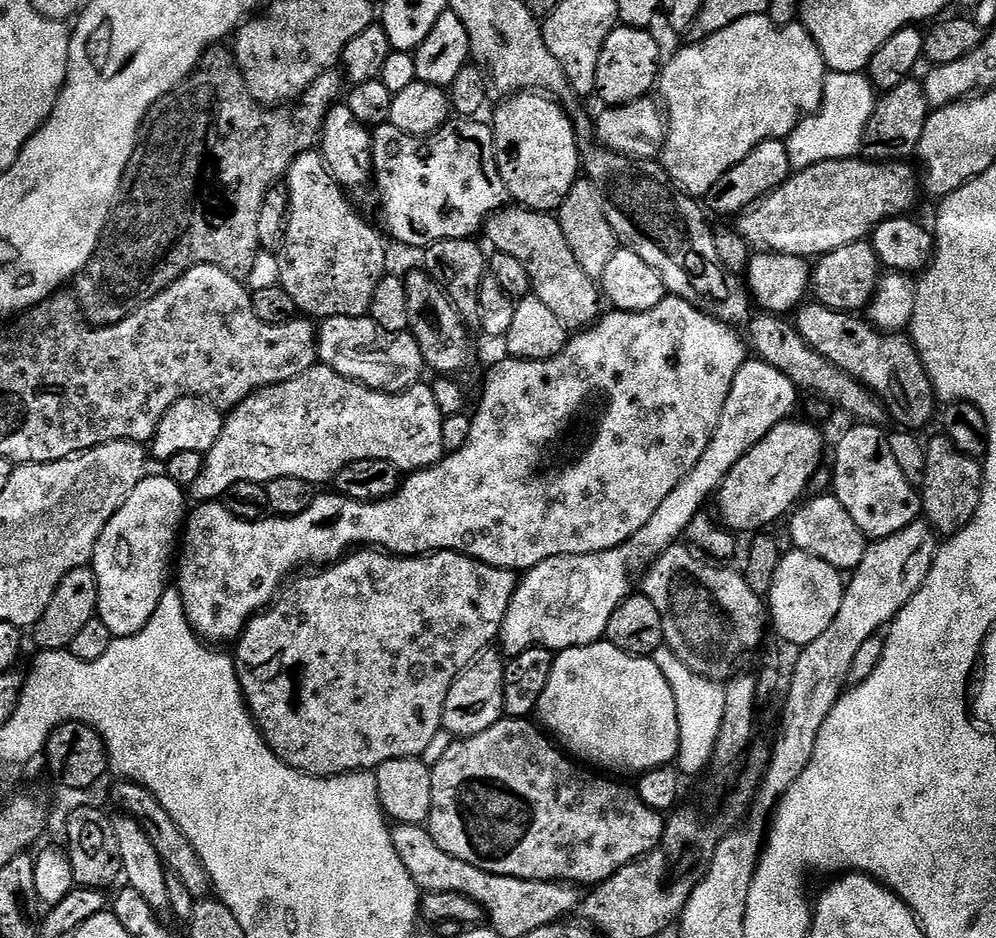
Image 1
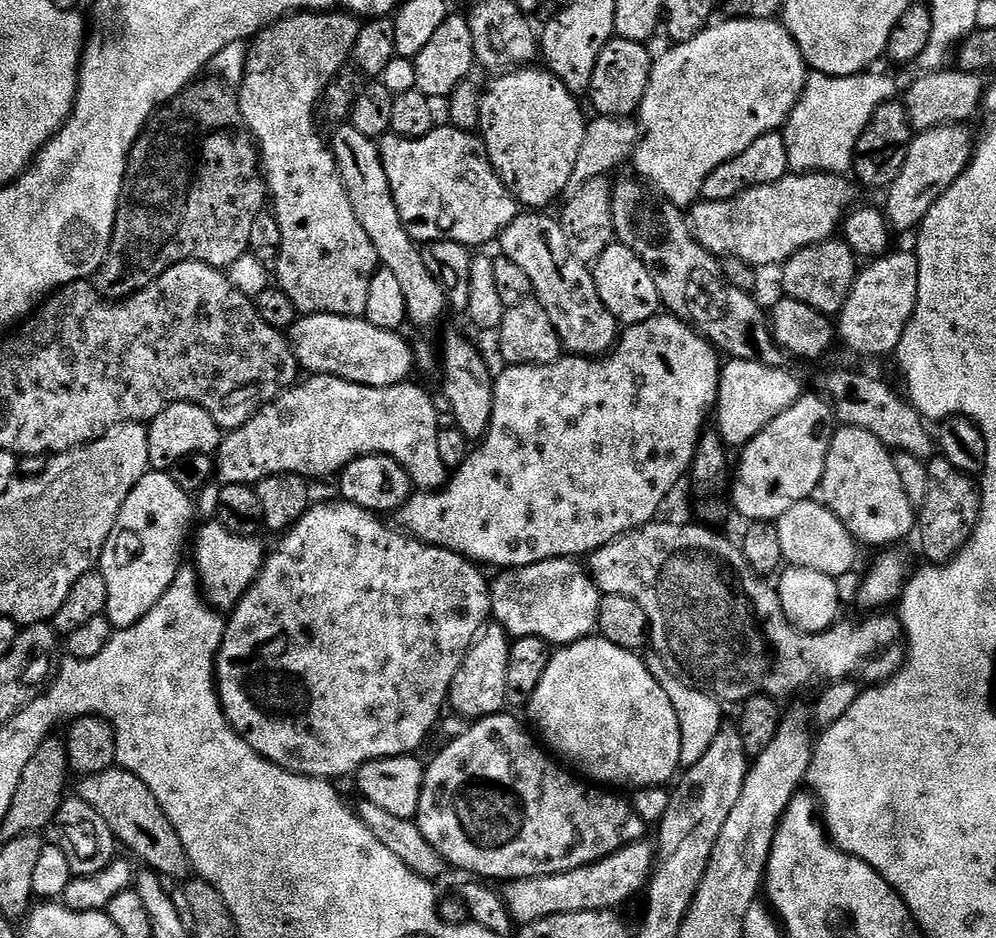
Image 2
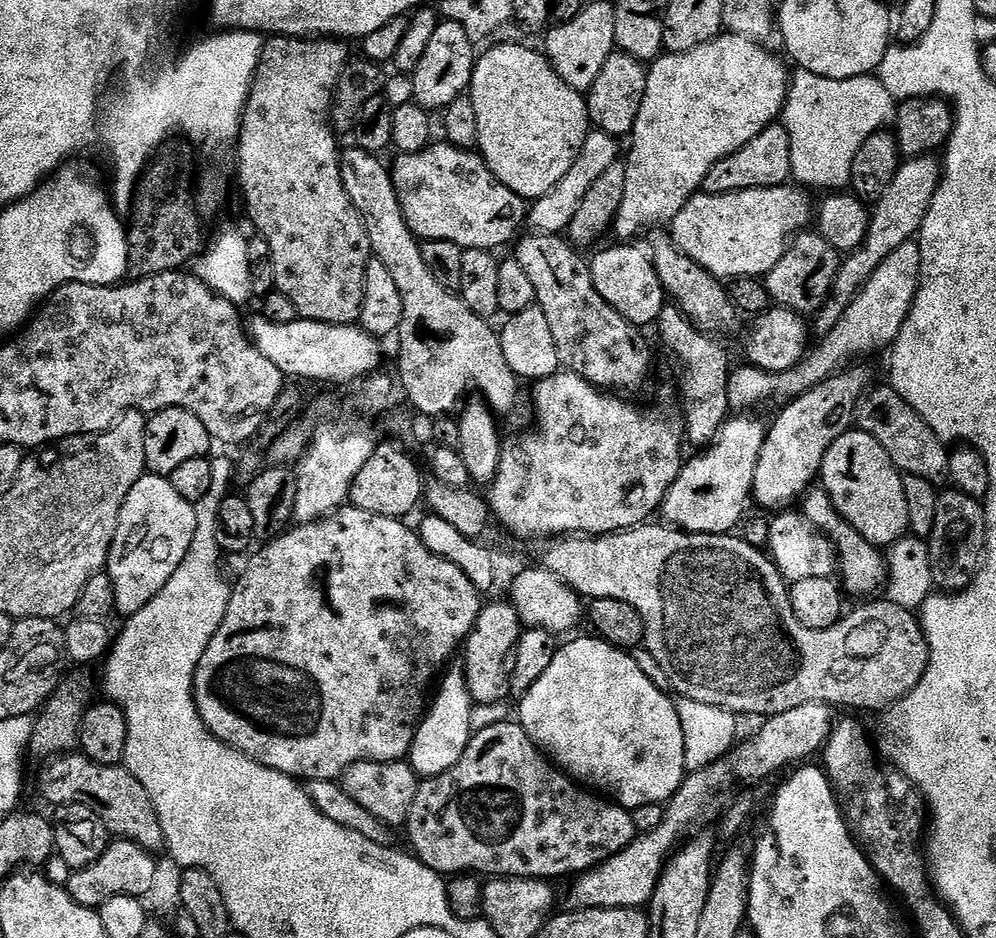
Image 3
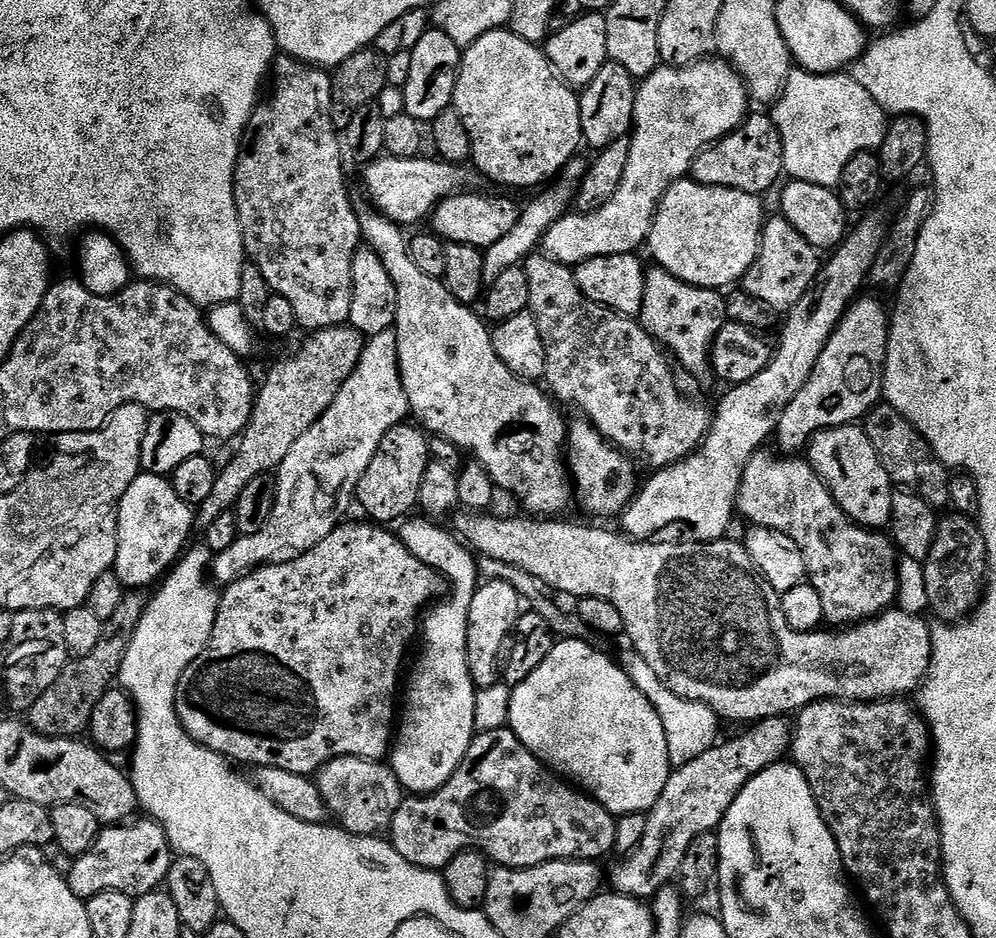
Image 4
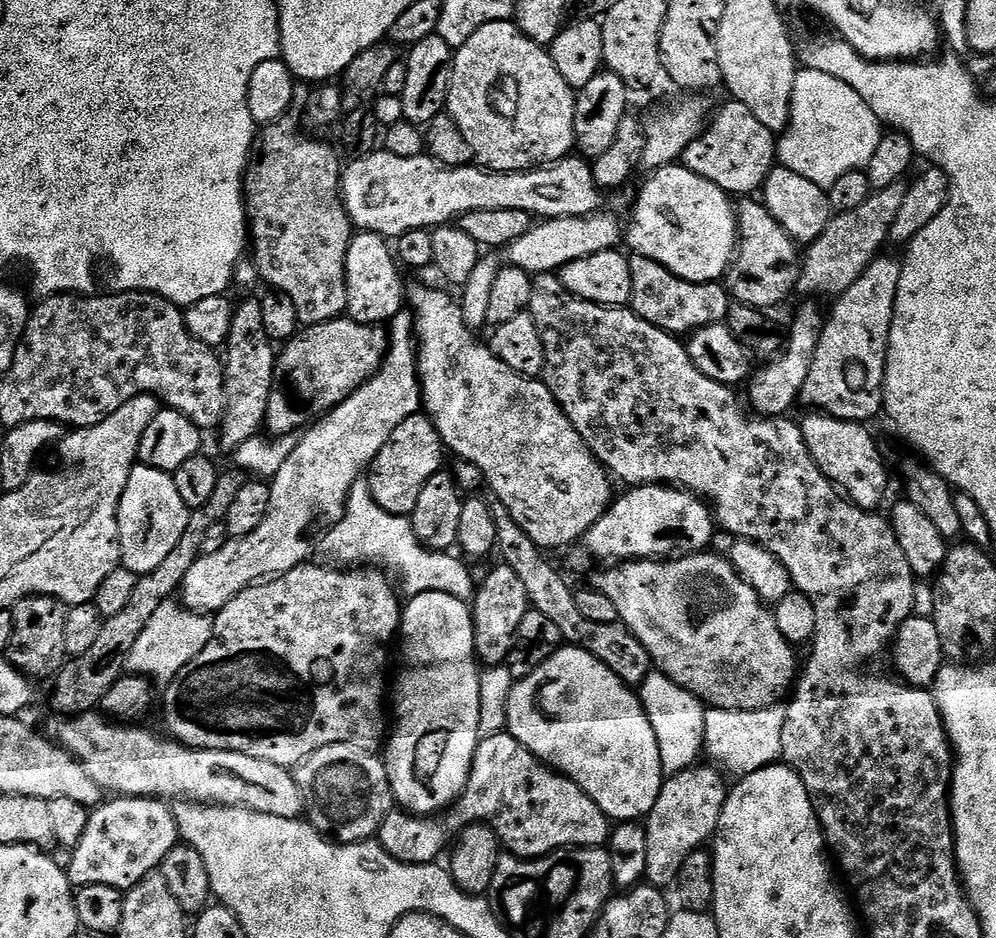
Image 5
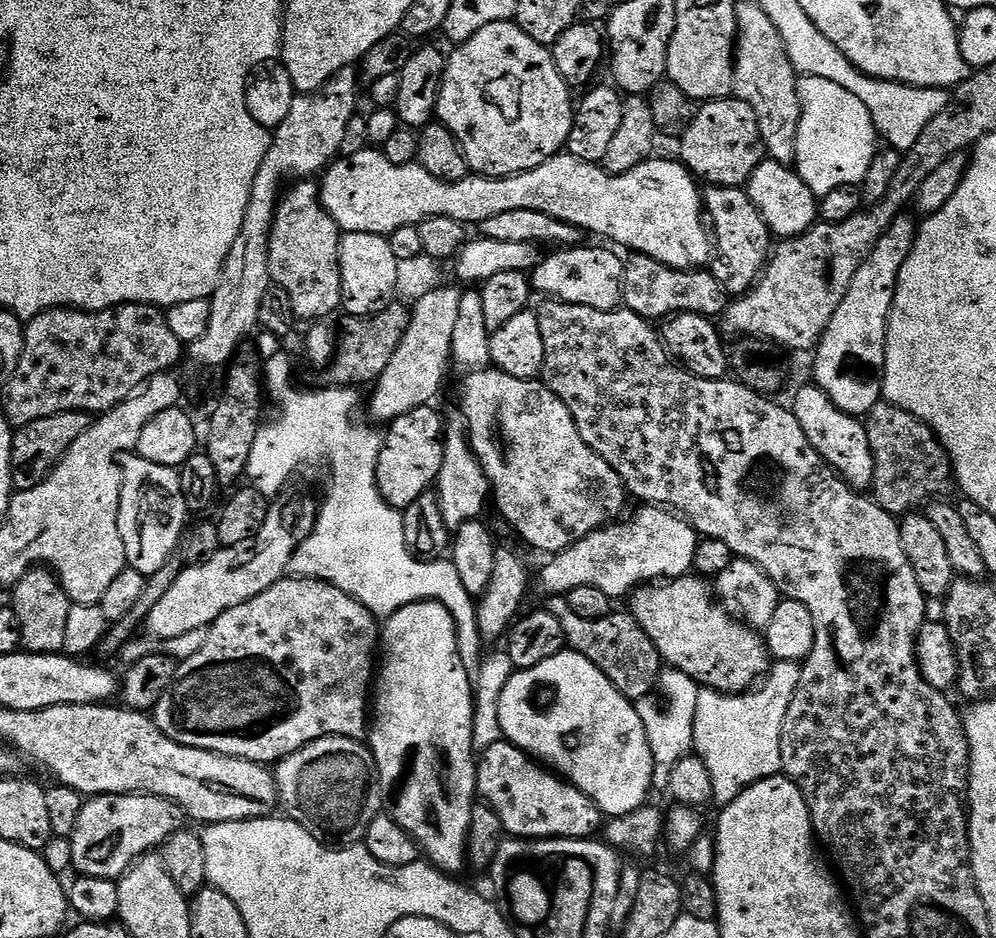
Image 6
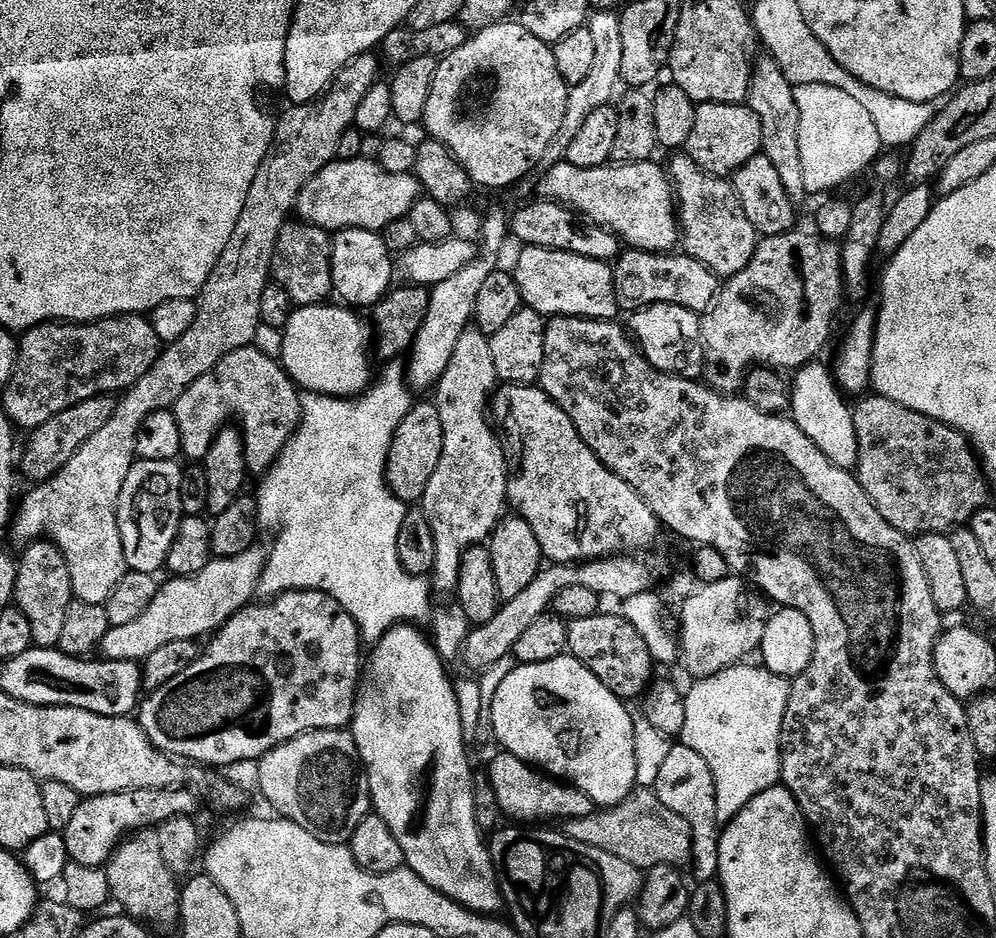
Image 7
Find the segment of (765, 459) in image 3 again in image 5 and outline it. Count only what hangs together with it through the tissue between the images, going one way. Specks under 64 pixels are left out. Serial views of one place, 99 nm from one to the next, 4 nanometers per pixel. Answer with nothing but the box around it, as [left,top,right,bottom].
[800,254,903,422]

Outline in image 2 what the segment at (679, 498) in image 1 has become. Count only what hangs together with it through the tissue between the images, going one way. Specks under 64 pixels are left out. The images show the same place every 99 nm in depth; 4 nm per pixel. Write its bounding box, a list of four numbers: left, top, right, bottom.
[491,359,801,646]

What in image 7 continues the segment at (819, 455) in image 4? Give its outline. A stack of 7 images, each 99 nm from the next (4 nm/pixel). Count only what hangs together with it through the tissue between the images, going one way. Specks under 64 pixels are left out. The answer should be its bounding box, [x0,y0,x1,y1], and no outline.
[790,362,858,470]

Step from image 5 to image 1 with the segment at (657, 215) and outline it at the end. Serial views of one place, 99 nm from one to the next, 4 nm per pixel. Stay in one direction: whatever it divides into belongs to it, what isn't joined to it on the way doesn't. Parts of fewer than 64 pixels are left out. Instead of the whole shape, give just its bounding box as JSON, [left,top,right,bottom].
[738,158,918,258]

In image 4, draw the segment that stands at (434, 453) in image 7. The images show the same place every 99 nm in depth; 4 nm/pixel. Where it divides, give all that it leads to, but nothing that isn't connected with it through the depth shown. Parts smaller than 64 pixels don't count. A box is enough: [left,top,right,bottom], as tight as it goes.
[355,422,430,526]

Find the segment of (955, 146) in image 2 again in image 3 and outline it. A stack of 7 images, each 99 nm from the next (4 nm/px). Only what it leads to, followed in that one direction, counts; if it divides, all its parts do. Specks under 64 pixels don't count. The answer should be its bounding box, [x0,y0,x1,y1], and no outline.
[815,154,942,334]

